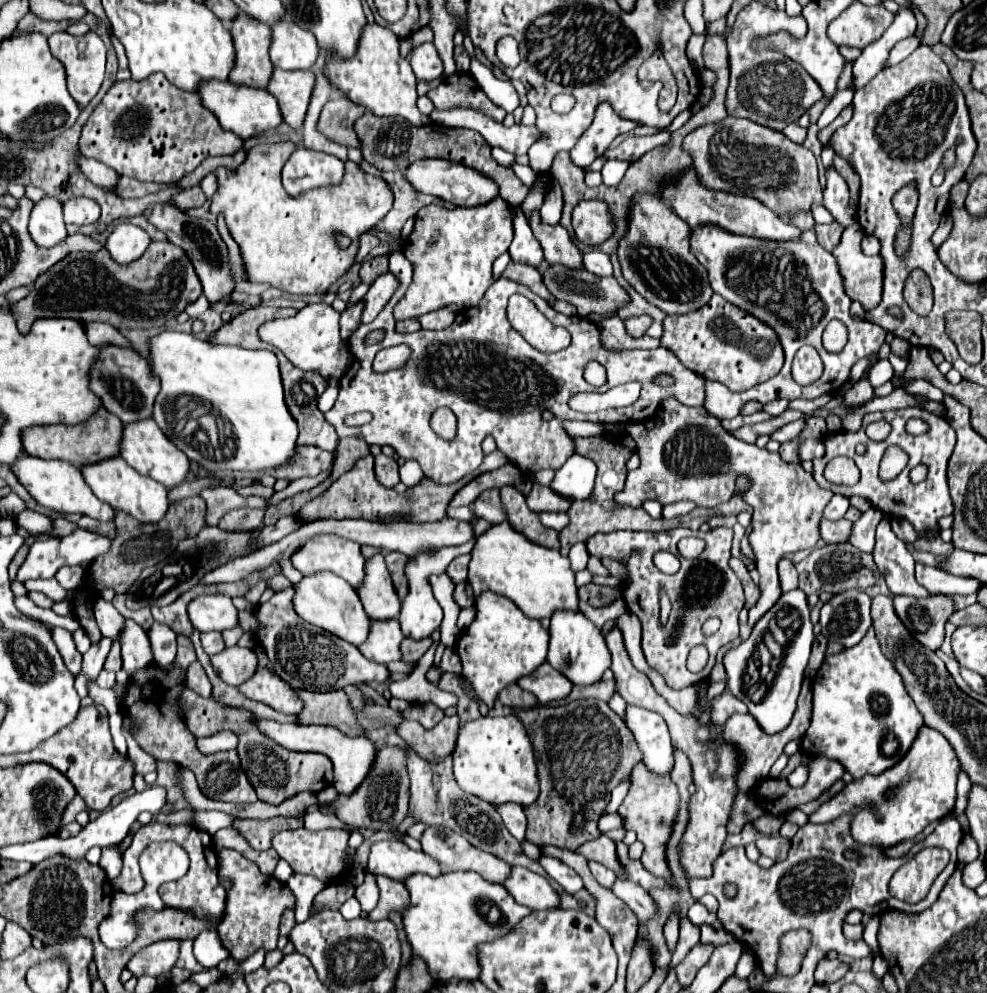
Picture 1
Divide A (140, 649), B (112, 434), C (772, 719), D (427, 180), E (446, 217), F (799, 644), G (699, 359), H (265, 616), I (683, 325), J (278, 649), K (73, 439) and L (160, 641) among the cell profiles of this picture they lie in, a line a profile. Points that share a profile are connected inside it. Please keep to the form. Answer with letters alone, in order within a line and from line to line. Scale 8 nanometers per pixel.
A
B K
C F
D
E
G I
H J
L

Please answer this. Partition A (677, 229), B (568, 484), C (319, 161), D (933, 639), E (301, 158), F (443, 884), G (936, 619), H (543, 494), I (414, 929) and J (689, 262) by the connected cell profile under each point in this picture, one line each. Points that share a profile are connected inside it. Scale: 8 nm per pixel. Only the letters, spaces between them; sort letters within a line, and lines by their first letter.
A J
B
C E
D G
F I
H

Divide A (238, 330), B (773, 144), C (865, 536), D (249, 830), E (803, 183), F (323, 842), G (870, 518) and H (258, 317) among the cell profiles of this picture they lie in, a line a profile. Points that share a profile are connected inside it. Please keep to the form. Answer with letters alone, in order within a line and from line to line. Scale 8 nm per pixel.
A H
B E
C G
D
F

